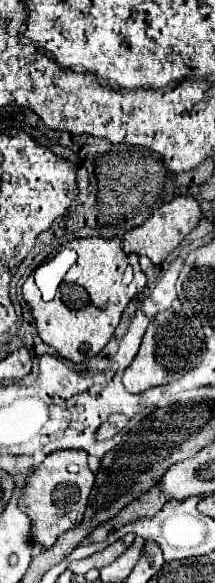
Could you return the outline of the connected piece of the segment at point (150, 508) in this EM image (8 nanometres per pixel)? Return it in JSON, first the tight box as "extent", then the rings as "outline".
{"extent":[108,487,168,529],"outline":[[[154,487],[152,491],[140,495],[136,501],[132,501],[130,505],[126,505],[112,521],[108,521],[108,525],[110,525],[112,529],[120,529],[120,527],[124,527],[124,525],[128,525],[128,523],[132,523],[132,521],[136,521],[136,519],[154,517],[154,515],[162,509],[162,505],[164,505],[166,501],[168,501],[168,499],[164,497],[164,493],[160,493],[160,489]]]}

